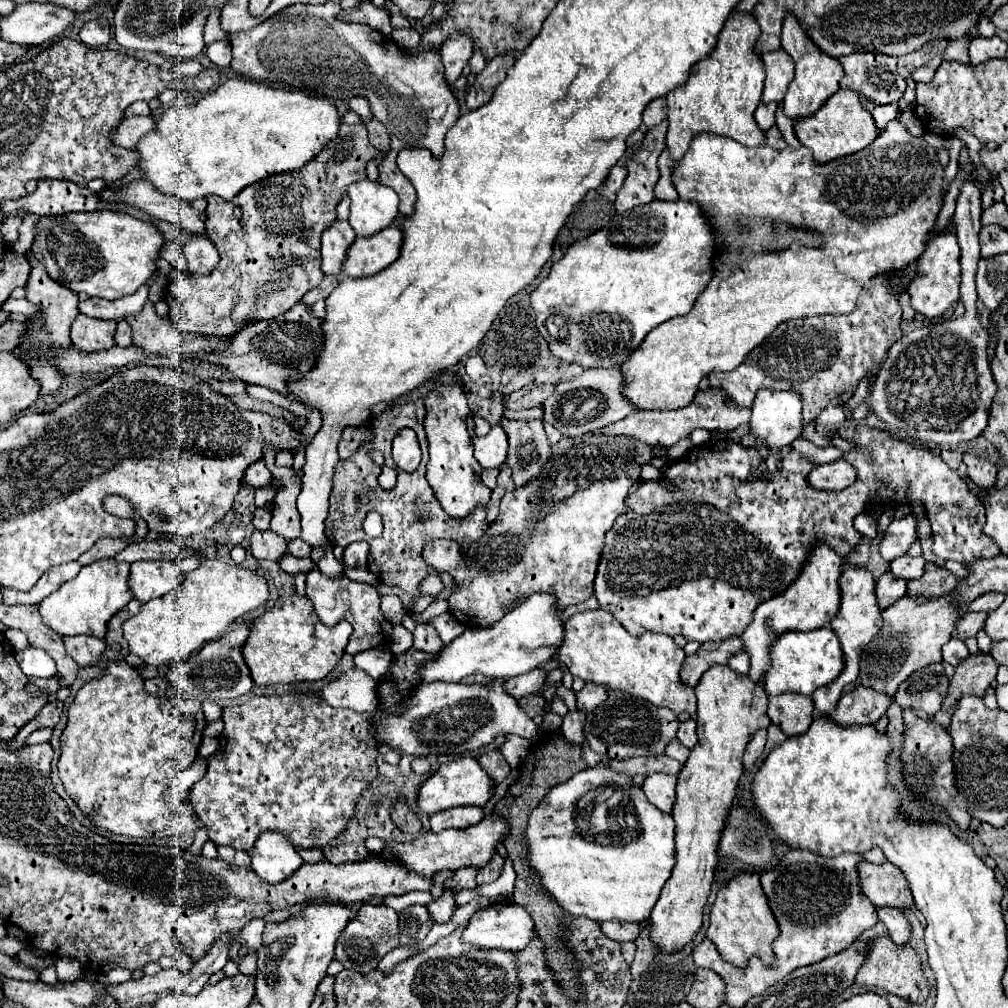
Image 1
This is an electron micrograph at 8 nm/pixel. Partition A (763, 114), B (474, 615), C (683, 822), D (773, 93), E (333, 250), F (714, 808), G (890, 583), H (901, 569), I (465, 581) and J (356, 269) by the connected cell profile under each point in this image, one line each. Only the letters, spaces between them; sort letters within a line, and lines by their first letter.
A
B I
C F
D
E
G
H
J

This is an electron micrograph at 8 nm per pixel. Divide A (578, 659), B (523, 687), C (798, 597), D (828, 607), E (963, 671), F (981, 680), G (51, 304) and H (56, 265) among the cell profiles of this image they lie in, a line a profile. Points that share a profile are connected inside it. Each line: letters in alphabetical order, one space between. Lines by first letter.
A
B
C D
E F
G
H

